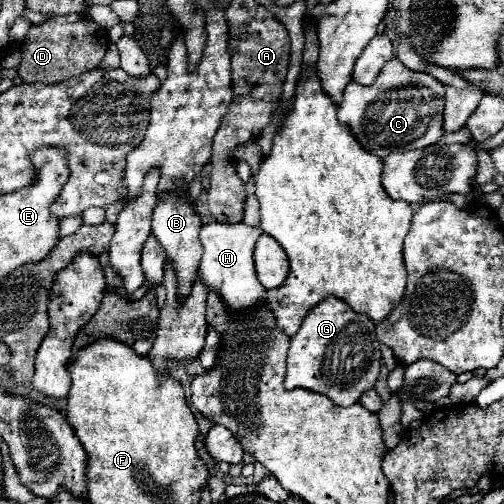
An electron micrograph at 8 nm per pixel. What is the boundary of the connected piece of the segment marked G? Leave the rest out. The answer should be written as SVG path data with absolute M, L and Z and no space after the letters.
M326 297L304 319L300 333L292 337L288 349L286 389L308 389L330 397L336 405L348 407L360 401L362 393L374 387L382 365L380 343L372 321L360 313L352 313L338 297Z

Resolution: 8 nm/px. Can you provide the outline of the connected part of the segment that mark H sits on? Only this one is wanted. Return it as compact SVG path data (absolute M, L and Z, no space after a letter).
M208 223L200 229L200 243L204 247L204 255L200 261L198 277L208 287L208 291L214 291L226 311L230 313L242 313L250 311L254 307L260 307L266 301L266 289L260 285L254 269L254 245L258 237L262 235L262 229L250 227L246 223L236 225L224 225L224 223Z

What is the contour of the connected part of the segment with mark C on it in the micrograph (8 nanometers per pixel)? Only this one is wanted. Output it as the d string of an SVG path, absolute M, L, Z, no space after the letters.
M398 59L388 61L372 85L350 81L344 101L338 107L338 121L346 125L356 141L372 155L386 157L396 151L424 149L434 145L444 133L440 129L444 111L444 85L428 73L406 69Z

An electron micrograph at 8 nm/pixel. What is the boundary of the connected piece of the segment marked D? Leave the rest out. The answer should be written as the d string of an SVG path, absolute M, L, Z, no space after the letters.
M86 15L52 17L40 25L32 25L22 41L22 59L18 65L18 77L24 83L60 83L82 75L100 65L108 49L108 33L104 27L88 19Z

